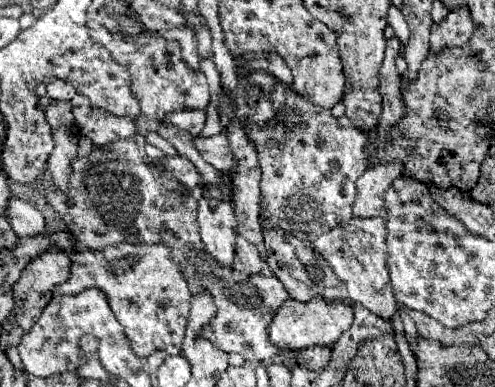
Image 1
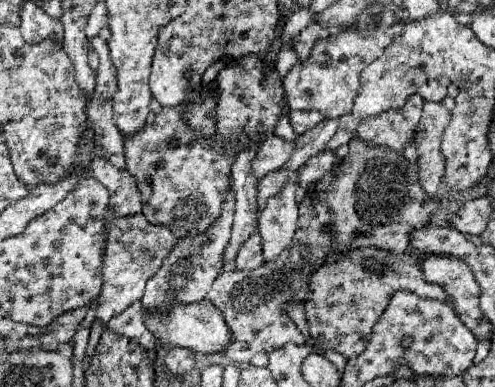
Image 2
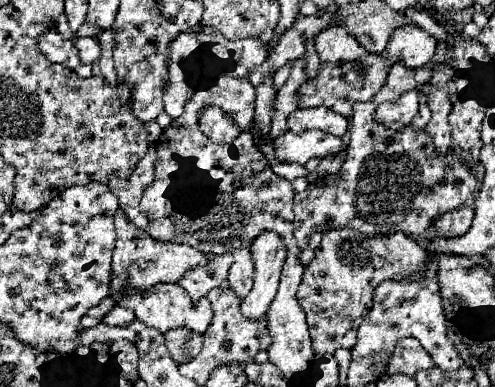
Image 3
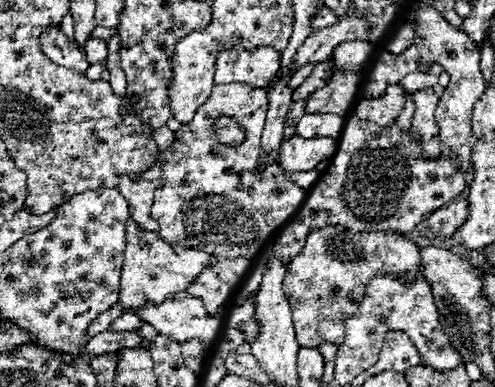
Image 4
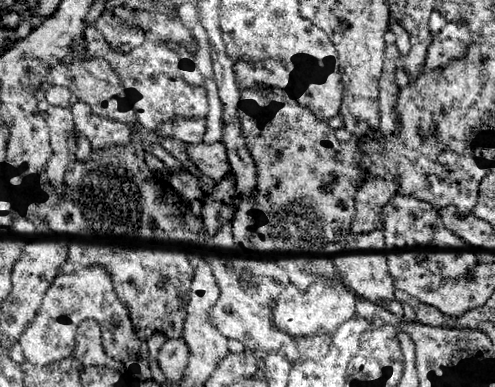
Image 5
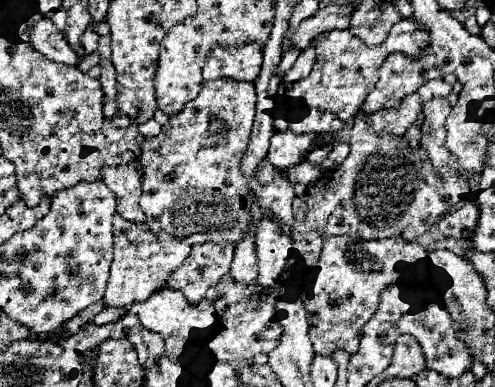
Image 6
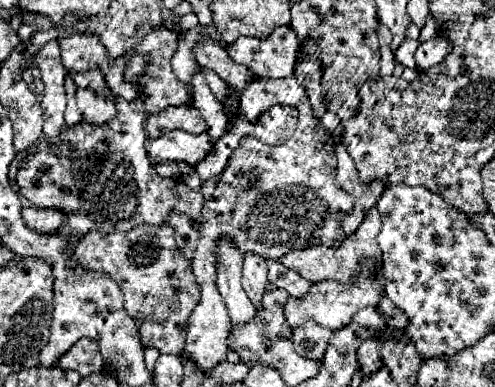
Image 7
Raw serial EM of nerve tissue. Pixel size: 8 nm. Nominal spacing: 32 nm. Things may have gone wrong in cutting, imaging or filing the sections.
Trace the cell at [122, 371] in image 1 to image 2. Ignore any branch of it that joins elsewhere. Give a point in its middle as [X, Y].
[441, 346]

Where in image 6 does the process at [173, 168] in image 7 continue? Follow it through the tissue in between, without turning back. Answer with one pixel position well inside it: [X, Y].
[341, 150]

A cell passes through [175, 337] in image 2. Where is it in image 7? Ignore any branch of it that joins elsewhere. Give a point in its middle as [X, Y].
[332, 306]

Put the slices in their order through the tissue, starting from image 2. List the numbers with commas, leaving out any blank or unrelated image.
2, 1, 5, 6, 4, 3, 7

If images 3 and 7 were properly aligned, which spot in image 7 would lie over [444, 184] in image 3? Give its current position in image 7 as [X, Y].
[50, 184]

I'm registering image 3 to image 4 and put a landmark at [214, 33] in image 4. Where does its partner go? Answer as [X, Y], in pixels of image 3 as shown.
[202, 27]

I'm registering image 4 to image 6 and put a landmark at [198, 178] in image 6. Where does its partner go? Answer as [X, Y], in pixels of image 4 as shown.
[210, 184]

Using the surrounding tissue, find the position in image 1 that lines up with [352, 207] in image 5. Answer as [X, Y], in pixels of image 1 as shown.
[352, 194]

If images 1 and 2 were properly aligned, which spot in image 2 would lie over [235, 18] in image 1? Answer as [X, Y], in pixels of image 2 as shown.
[259, 18]

